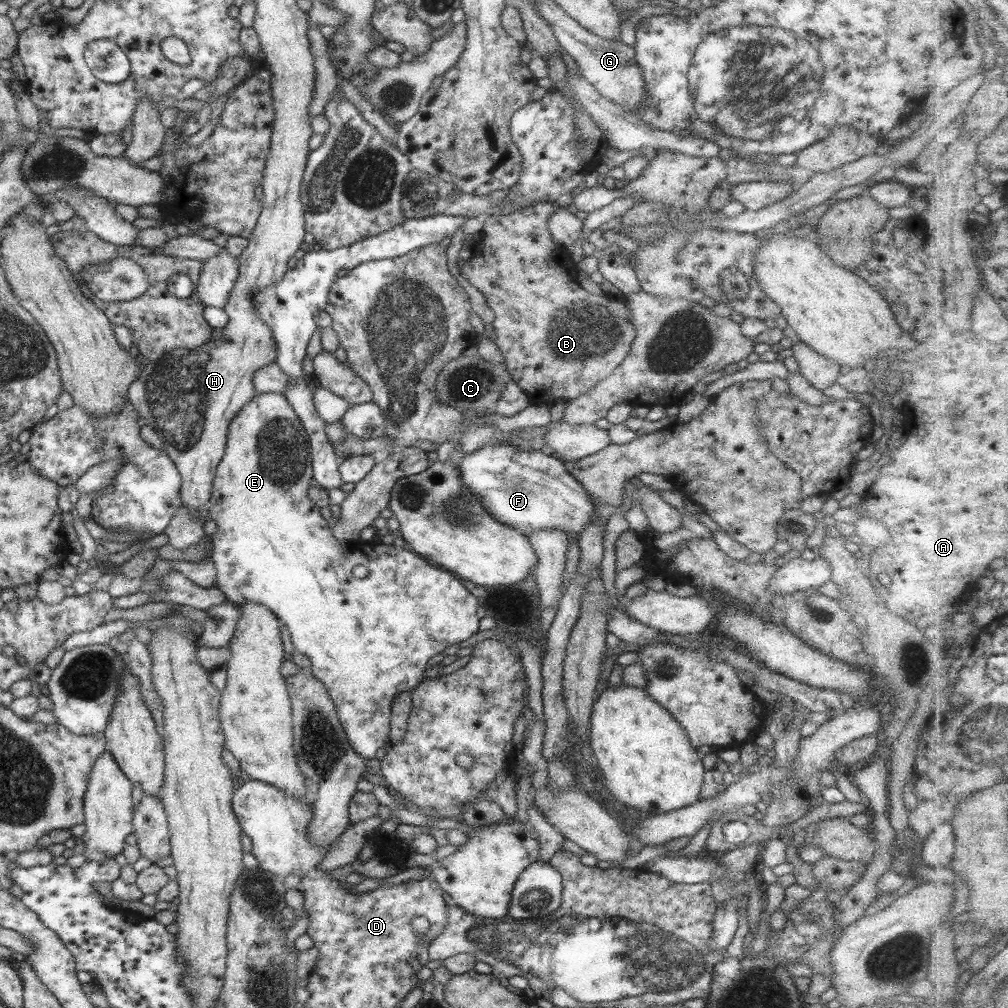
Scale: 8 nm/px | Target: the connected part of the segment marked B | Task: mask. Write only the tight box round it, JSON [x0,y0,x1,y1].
[460,200,636,408]

